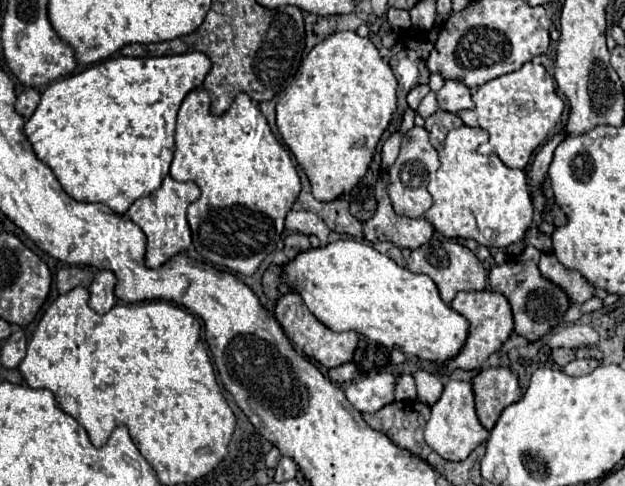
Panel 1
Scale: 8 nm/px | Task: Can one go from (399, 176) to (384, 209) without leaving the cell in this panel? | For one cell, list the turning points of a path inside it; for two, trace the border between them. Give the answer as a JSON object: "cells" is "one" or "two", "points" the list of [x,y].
{"cells":"two","points":[[388,172],[390,183],[387,187],[387,193],[391,198],[392,206],[395,210],[395,213],[403,217],[410,217],[413,219],[423,217]]}

